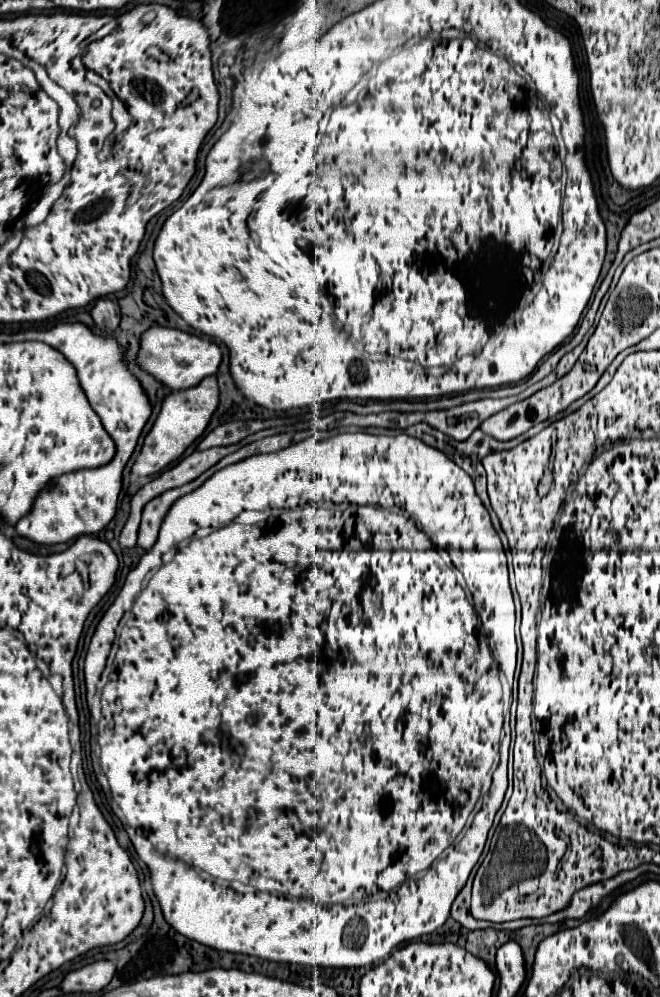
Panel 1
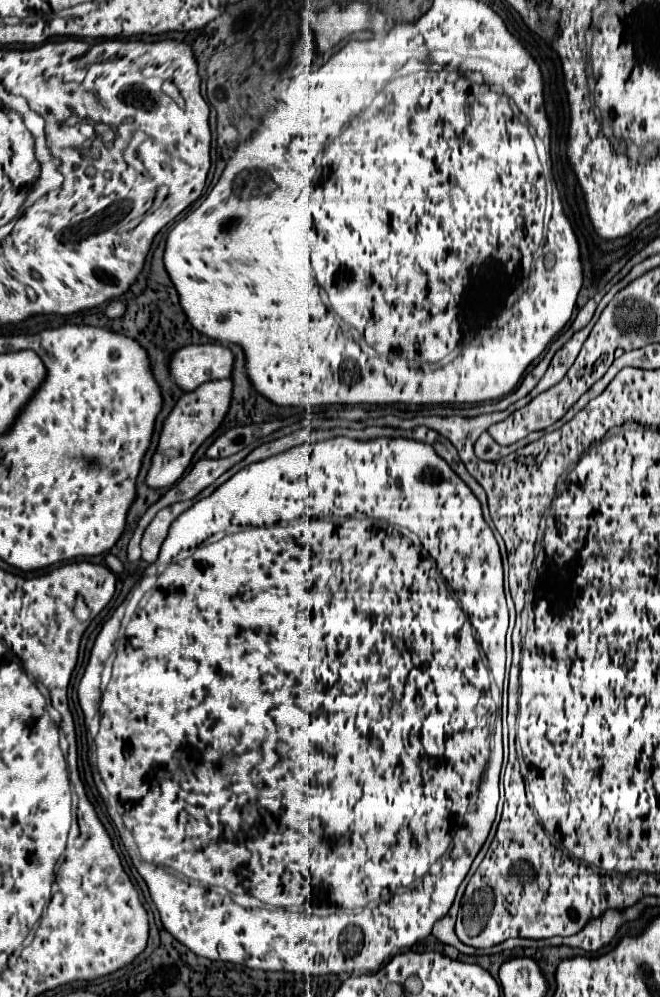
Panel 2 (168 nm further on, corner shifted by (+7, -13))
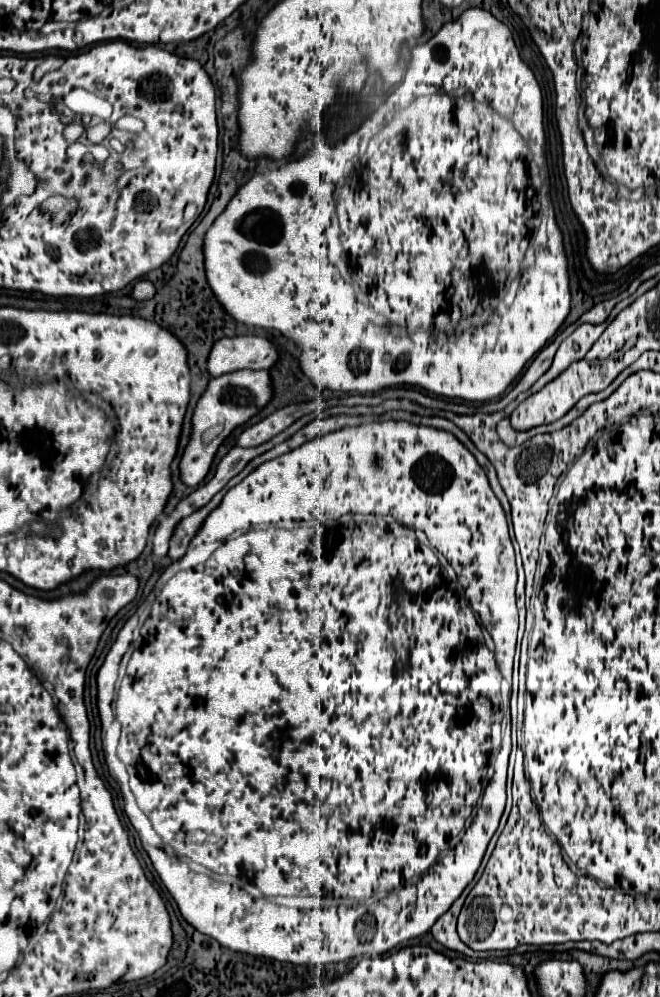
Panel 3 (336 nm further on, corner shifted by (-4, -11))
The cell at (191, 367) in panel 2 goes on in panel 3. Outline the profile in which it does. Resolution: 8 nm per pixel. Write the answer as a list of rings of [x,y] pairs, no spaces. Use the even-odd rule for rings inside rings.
[[[257,335],[225,337],[211,349],[207,371],[211,377],[239,369],[271,369],[279,359],[277,343]]]

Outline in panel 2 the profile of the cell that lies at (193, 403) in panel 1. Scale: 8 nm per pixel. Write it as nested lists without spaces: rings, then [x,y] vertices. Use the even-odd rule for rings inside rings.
[[[220,379],[220,381],[208,381],[208,383],[200,385],[196,391],[184,393],[178,399],[174,409],[170,411],[170,415],[162,423],[162,431],[160,431],[160,437],[158,437],[158,447],[156,447],[156,453],[152,455],[150,469],[148,469],[146,479],[144,479],[148,487],[152,487],[152,489],[172,487],[184,475],[184,471],[190,465],[196,449],[222,423],[222,419],[228,411],[228,405],[230,405],[230,397],[232,397],[232,381],[230,379]]]

